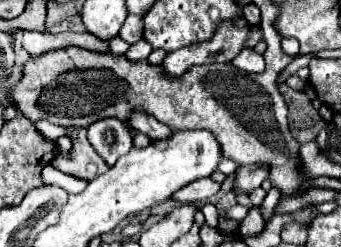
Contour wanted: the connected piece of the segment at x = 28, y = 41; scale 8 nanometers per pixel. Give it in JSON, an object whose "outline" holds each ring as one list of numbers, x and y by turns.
{"outline":[[23,30,23,48,31,56,41,56,51,50,67,48,67,46,81,46,87,50,95,52,109,52,107,44,89,32,75,34,75,32,61,32,61,34,51,34,51,32,33,32,33,30]]}

